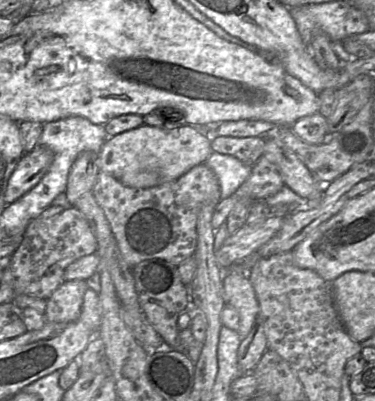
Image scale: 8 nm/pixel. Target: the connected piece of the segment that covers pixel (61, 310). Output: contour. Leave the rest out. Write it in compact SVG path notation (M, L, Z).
M65 280L47 299L44 317L49 322L69 323L81 314L86 280Z

